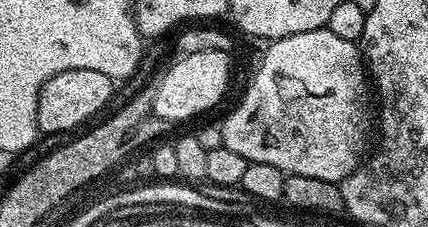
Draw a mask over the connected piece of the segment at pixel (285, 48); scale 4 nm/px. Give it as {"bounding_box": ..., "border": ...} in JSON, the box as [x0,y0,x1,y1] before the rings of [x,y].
{"bounding_box":[220,28,375,184],"border":[[[326,28],[279,38],[268,46],[253,83],[221,126],[220,145],[239,152],[249,163],[271,164],[271,168],[279,168],[287,176],[315,176],[315,180],[339,184],[361,165],[369,129],[375,126],[374,119],[372,122],[365,111],[365,98],[361,95],[365,82],[367,86],[367,66],[358,43],[342,40]]]}

